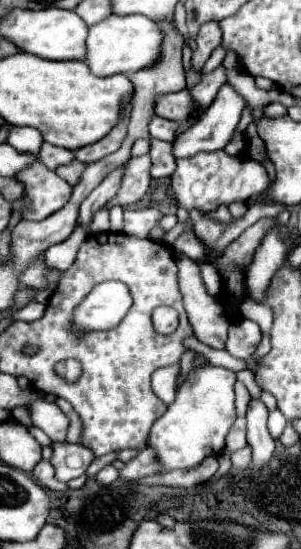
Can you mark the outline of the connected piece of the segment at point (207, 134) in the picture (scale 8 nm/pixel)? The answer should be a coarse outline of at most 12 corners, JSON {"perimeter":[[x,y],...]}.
{"perimeter":[[225,83],[173,141],[173,157],[223,149],[247,101]]}

